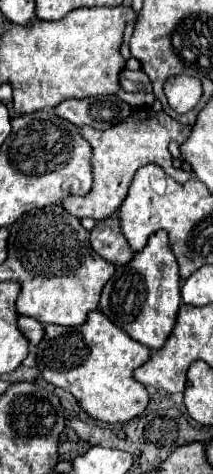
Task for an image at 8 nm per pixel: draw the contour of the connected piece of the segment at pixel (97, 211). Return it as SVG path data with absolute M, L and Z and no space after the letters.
M141 107L135 109L129 117L129 121L115 125L107 131L97 131L93 127L81 127L81 135L91 143L93 147L93 187L91 193L85 197L65 197L63 207L69 211L73 217L93 217L95 221L109 219L117 213L119 205L125 201L129 185L137 173L147 163L157 163L165 169L169 177L173 177L179 183L185 183L187 179L193 177L191 171L185 171L181 167L173 167L173 157L169 153L169 143L183 143L191 133L191 127L185 127L171 119L167 113L157 113L151 107Z

